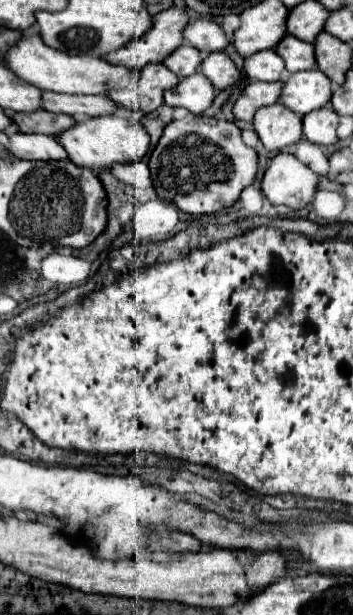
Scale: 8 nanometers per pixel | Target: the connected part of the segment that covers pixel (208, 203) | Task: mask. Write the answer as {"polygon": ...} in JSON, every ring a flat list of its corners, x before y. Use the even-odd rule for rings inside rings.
{"polygon":[[188,114,164,128,148,158,148,166,154,190,162,200,176,204,188,214,212,214,232,206,240,192,252,184,258,170,258,156,254,148,242,142,240,128,234,122]]}

